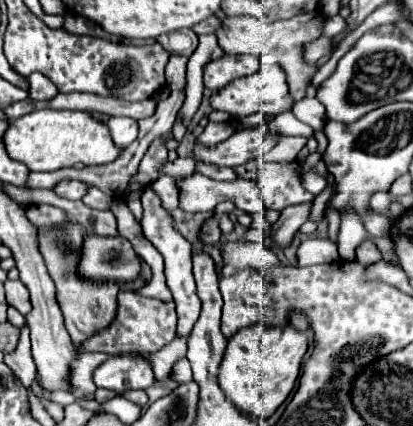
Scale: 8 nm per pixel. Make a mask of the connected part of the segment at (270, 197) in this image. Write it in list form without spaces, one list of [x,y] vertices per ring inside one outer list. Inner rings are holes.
[[[276,163],[276,165],[270,165],[268,171],[270,173],[266,173],[266,177],[260,183],[262,201],[268,209],[278,207],[278,211],[282,211],[284,207],[290,207],[290,205],[314,201],[314,197],[306,193],[306,189],[302,189],[296,167],[286,163]]]

